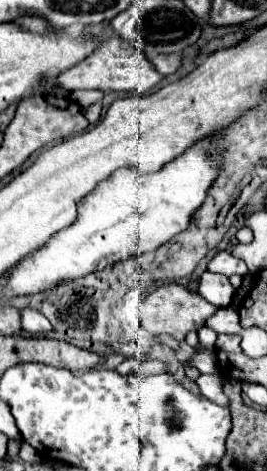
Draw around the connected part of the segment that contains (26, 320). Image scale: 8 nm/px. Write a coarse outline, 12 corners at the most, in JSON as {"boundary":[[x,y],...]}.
{"boundary":[[23,309],[23,335],[45,337],[53,325],[39,311]]}

